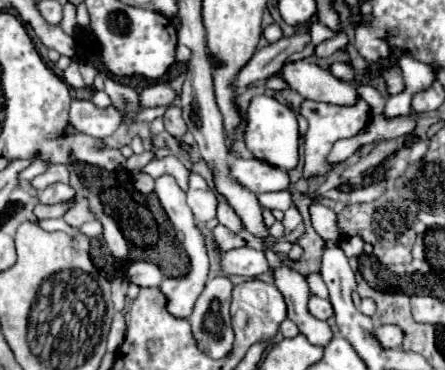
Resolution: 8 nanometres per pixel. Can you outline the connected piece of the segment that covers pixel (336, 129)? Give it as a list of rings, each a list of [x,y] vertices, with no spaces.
[[[358,98],[358,102],[352,106],[334,106],[334,104],[326,104],[326,102],[304,100],[300,104],[298,112],[308,120],[308,132],[304,136],[304,156],[306,156],[304,176],[306,178],[308,176],[324,176],[326,170],[330,168],[330,166],[326,166],[326,154],[330,152],[332,144],[336,140],[356,136],[370,122],[370,106],[366,104],[364,98]]]

